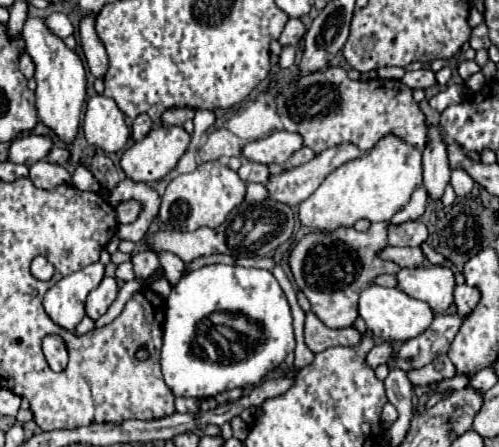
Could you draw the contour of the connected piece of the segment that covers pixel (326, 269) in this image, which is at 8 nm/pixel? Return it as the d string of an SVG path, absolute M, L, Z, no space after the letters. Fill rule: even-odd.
M377 222L377 224L371 224L369 232L357 232L357 230L345 230L345 228L341 228L341 232L311 232L291 250L289 264L291 264L291 270L293 270L295 282L297 282L299 290L311 302L311 310L315 312L315 316L327 328L337 330L337 328L353 326L353 322L359 316L359 312L357 312L359 292L373 284L373 276L395 274L399 270L397 264L383 262L383 260L377 258L377 252L387 244L387 228L389 228L387 222Z

